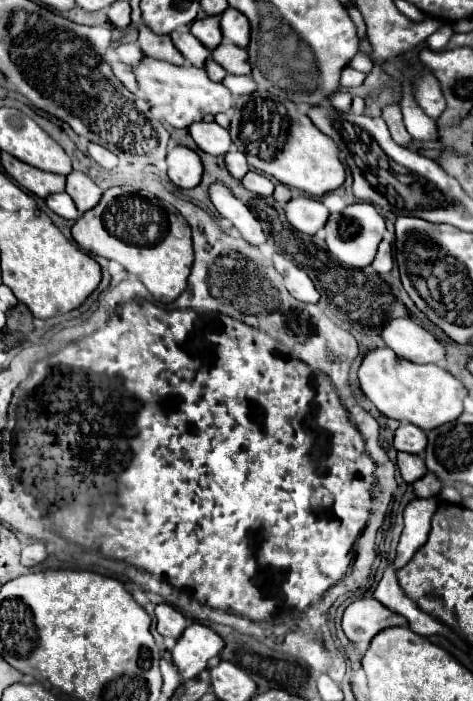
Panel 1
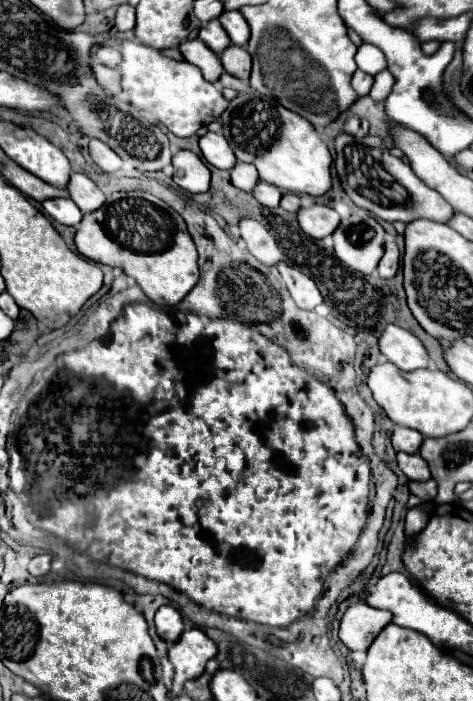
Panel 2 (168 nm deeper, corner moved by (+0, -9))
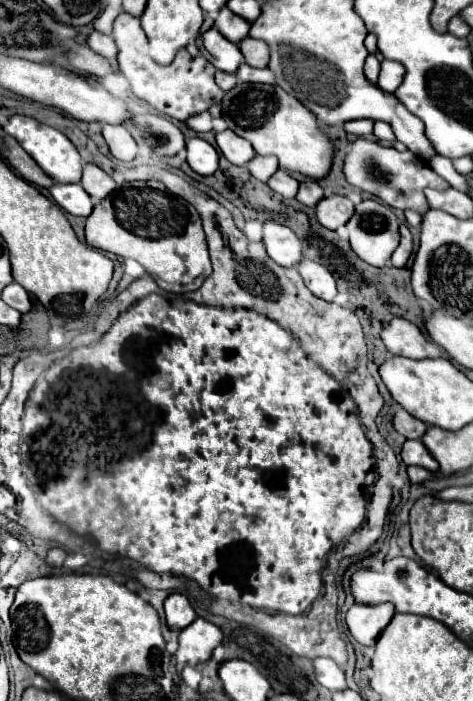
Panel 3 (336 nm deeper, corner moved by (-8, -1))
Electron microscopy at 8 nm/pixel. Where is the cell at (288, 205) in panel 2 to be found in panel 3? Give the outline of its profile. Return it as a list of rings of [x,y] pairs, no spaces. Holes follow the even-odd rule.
[[[303,181],[299,185],[299,191],[297,191],[297,197],[295,199],[299,203],[307,205],[307,207],[315,207],[317,201],[323,199],[323,189],[315,181]]]

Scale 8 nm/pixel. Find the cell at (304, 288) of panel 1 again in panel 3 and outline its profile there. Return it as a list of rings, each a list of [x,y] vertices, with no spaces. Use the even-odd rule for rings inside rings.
[[[301,259],[299,265],[295,265],[295,269],[299,271],[299,275],[303,277],[303,283],[307,285],[307,289],[315,297],[331,301],[337,295],[335,279],[321,263],[315,263],[315,261],[309,261],[309,259]]]

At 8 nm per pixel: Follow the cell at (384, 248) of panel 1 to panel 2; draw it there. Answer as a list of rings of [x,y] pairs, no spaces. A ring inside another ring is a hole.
[[[385,235],[385,255],[379,261],[379,275],[383,279],[391,279],[395,277],[397,269],[399,269],[399,261],[401,261],[401,253],[399,247],[395,243],[395,235]]]

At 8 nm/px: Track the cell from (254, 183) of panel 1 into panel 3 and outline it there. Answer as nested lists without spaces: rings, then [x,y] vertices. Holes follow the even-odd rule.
[[[279,169],[277,173],[273,173],[273,177],[267,181],[267,185],[269,185],[275,193],[283,195],[285,199],[293,199],[295,193],[297,193],[297,187],[299,187],[297,179],[293,179],[293,177],[291,177],[287,171],[283,171],[283,169]]]

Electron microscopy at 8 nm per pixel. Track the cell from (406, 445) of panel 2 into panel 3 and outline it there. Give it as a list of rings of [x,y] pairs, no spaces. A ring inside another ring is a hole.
[[[399,409],[393,417],[393,427],[407,439],[421,439],[427,431],[427,425],[415,417],[411,417],[405,409]]]

